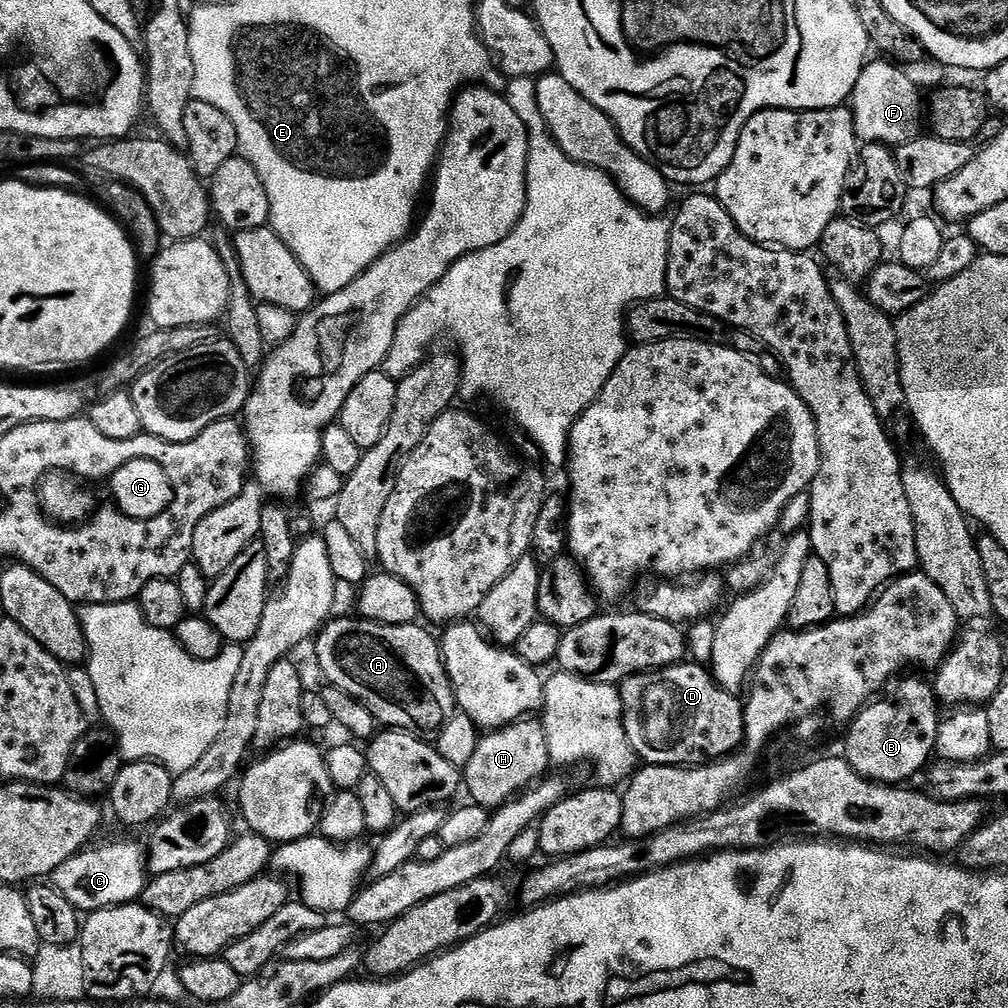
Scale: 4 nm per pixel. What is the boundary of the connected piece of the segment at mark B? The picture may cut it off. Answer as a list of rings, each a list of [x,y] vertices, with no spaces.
[[[916,676],[900,679],[893,679],[883,695],[865,704],[846,728],[844,759],[858,774],[878,784],[911,781],[908,779],[915,772],[921,773],[929,765],[936,750],[942,716],[936,713],[938,701],[933,685]]]

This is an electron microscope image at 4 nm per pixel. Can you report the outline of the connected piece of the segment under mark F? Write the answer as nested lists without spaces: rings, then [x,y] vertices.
[[[888,58],[876,59],[880,60],[865,63],[850,97],[856,139],[864,144],[905,144],[921,135],[920,123],[926,120],[926,104],[923,99],[920,101],[922,90],[910,82],[907,71],[899,63]]]

